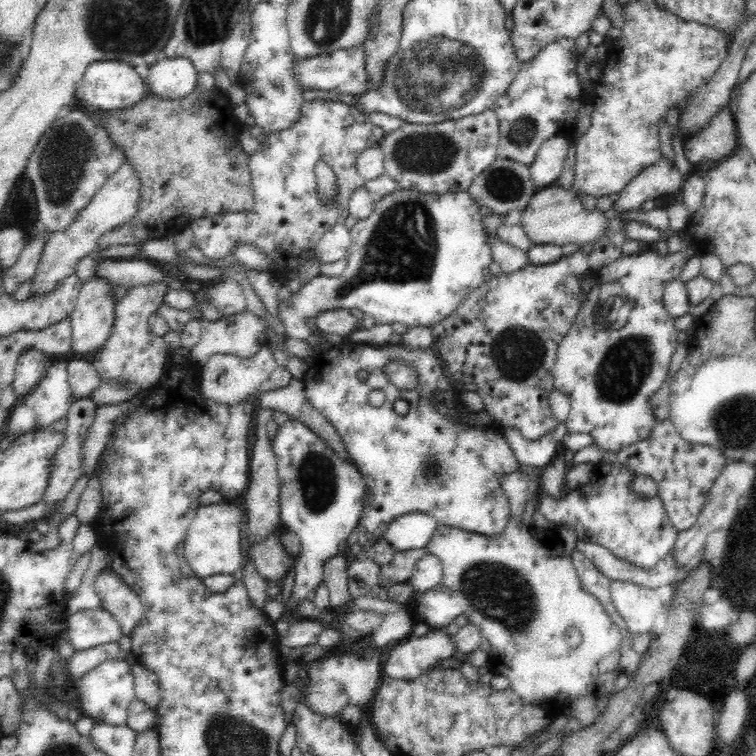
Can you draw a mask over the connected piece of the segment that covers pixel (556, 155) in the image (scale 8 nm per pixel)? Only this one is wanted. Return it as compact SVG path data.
M552 137L541 144L534 162L528 166L533 183L538 188L556 183L564 168L571 141L572 139L567 137Z

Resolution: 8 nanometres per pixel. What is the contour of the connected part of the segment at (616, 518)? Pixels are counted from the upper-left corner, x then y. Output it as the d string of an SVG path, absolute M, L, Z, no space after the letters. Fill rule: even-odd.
M618 462L598 466L593 472L593 478L582 488L565 492L563 497L558 499L556 506L550 512L550 520L554 522L553 527L556 527L556 524L572 527L576 532L577 540L605 546L616 558L635 564L635 566L648 570L654 568L656 563L673 548L680 532L667 518L662 501L657 495L646 498L631 492L629 484L636 476L638 476L636 472L632 472Z

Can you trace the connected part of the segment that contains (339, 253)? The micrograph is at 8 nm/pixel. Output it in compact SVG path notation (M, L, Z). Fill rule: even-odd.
M337 222L318 240L314 248L314 258L318 259L321 264L346 259L350 244L352 240L348 228L344 223Z

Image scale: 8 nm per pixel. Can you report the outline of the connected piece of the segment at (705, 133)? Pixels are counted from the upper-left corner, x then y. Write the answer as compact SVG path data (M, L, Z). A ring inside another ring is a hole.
M734 101L722 107L722 110L711 118L707 127L683 140L684 154L692 166L700 162L714 164L731 155L740 145L733 103Z

